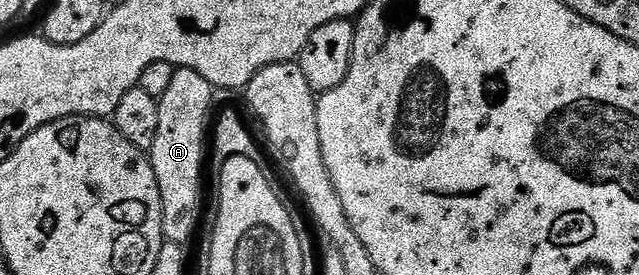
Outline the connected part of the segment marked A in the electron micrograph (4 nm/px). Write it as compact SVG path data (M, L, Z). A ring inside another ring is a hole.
M176 69L165 96L159 99L161 117L157 120L157 140L149 151L151 167L161 192L161 224L168 242L187 244L203 214L203 145L209 138L207 117L211 114L213 87L205 76L192 70Z

